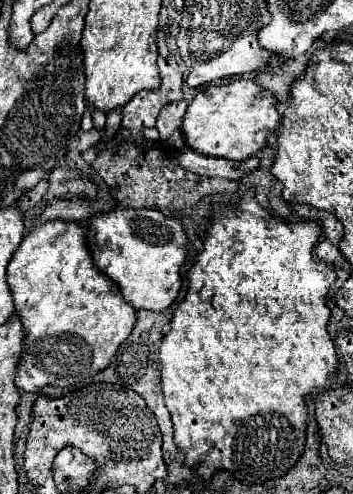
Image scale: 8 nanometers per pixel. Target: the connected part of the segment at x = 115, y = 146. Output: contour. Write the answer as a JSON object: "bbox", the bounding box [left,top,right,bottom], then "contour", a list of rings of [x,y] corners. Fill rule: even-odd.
{"bbox":[92,58,238,208],"contour":[[[158,58],[158,70],[160,70],[160,86],[156,90],[142,90],[138,92],[124,108],[122,108],[122,128],[116,134],[116,138],[102,150],[102,154],[92,162],[92,168],[104,178],[108,186],[118,184],[118,202],[120,206],[132,206],[132,208],[190,208],[196,206],[204,196],[214,192],[234,192],[238,188],[238,182],[226,180],[226,178],[208,178],[198,176],[182,166],[176,166],[166,160],[166,152],[174,152],[170,148],[164,148],[160,142],[148,142],[142,138],[142,128],[150,128],[155,125],[156,117],[162,106],[176,100],[183,99],[183,73],[178,70],[178,64],[174,58]]]}

